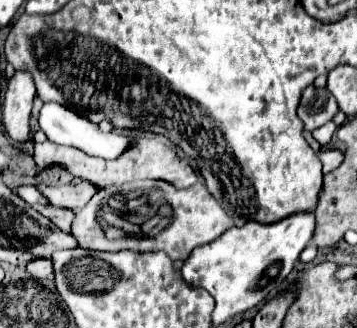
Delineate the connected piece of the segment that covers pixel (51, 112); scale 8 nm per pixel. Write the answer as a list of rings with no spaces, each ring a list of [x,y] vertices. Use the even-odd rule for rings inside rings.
[[[44,103],[44,107],[40,109],[40,115],[38,115],[38,127],[46,133],[46,137],[52,143],[76,147],[88,155],[102,157],[102,159],[116,159],[116,155],[120,155],[120,151],[124,151],[124,147],[128,147],[126,133],[122,133],[122,131],[104,133],[104,131],[100,131],[100,127],[96,123],[92,123],[90,119],[84,119],[84,115],[78,115],[70,109],[66,109],[60,103]]]

